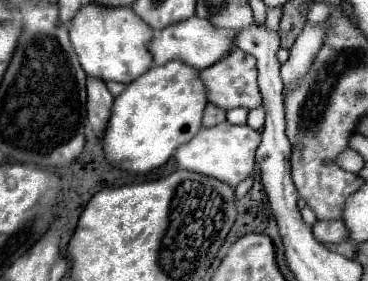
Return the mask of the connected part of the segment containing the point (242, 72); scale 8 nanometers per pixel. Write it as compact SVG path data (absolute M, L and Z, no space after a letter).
M235 49L229 53L225 59L219 63L207 67L201 71L201 79L205 81L207 87L207 99L215 107L221 107L225 111L235 109L235 107L245 107L245 109L257 109L263 103L259 85L257 85L257 67L255 67L255 57L243 53L241 49Z

